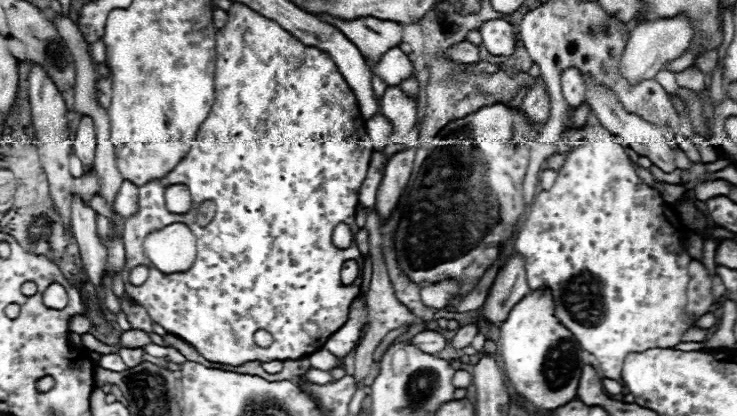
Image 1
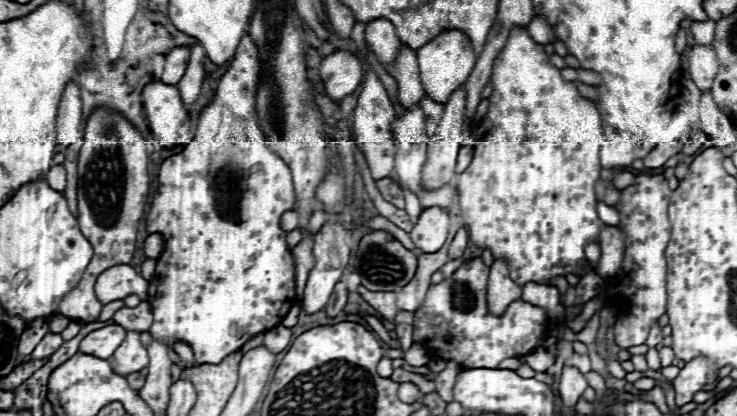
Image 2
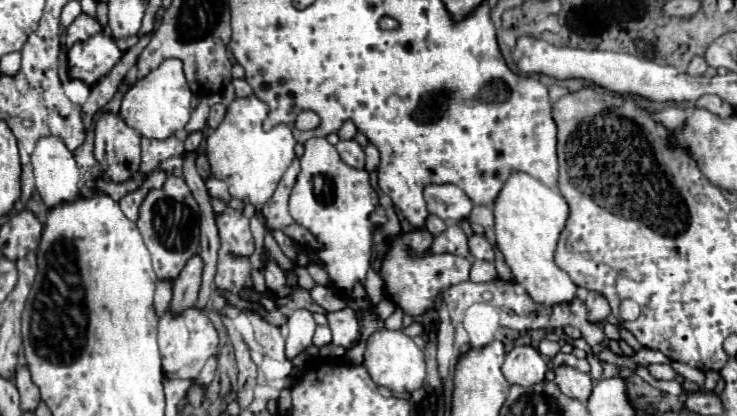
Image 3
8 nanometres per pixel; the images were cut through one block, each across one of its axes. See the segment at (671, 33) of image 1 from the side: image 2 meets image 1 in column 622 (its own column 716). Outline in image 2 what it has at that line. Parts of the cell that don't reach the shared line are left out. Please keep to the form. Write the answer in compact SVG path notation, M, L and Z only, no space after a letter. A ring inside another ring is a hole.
M694 46L688 58L690 64L690 74L694 84L702 90L708 92L712 88L712 82L718 74L718 56L714 54L714 46Z

